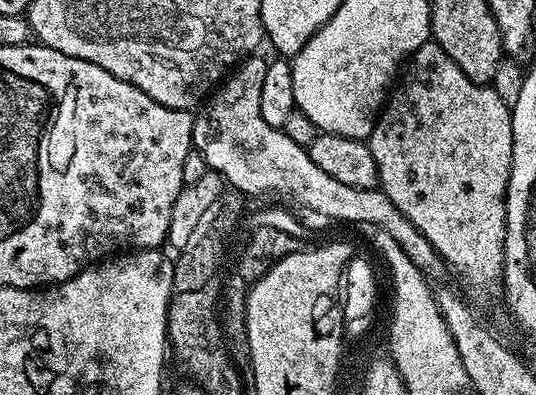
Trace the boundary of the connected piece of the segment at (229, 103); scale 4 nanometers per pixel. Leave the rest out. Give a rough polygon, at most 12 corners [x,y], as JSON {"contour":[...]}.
{"contour":[[251,54],[194,116],[227,185],[391,236],[430,278],[438,251],[378,188],[328,178],[260,114]]}

